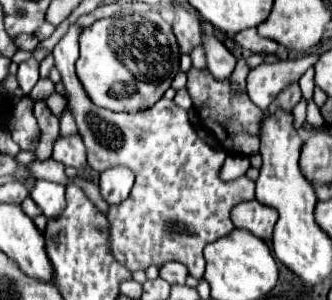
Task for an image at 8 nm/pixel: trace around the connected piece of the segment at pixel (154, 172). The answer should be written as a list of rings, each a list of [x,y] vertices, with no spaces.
[[[73,23],[55,45],[53,55],[65,85],[67,109],[87,147],[87,161],[97,173],[117,165],[125,165],[135,173],[129,199],[121,207],[111,207],[107,213],[111,253],[131,273],[145,271],[151,265],[163,267],[169,261],[179,261],[189,267],[193,277],[201,279],[205,271],[205,245],[233,231],[231,209],[255,197],[255,183],[247,177],[221,181],[219,171],[227,153],[201,141],[189,123],[187,111],[165,97],[137,113],[119,113],[93,105],[75,75],[79,33],[81,29]]]

